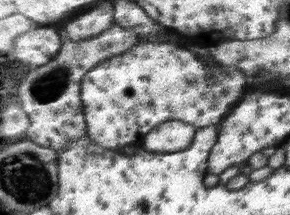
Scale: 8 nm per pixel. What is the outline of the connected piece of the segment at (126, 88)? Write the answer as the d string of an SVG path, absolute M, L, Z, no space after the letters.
M147 42L135 44L127 52L111 59L103 60L82 80L82 102L85 108L87 135L91 145L98 149L117 149L127 145L139 144L147 132L169 120L187 121L197 128L219 124L235 108L235 104L246 96L249 90L249 79L237 65L219 64L214 59L194 53L181 47L179 42Z

